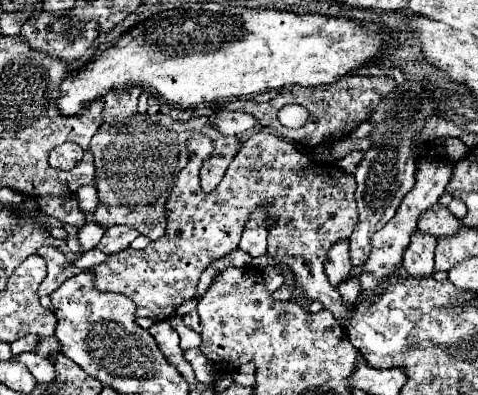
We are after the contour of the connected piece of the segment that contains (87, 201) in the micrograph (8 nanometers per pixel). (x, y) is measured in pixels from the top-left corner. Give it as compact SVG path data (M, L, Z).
M80 187L78 193L76 193L76 199L78 199L78 205L84 213L94 213L96 207L98 207L98 191L96 187Z

